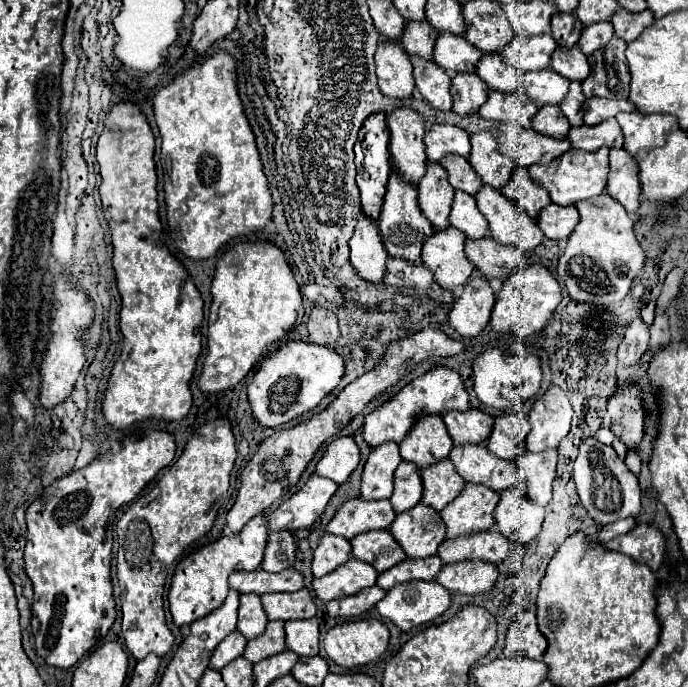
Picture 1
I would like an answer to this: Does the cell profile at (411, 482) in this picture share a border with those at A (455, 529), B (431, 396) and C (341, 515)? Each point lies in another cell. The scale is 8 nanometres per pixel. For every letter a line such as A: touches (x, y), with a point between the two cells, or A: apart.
A: apart
B: apart
C: touches (392, 505)

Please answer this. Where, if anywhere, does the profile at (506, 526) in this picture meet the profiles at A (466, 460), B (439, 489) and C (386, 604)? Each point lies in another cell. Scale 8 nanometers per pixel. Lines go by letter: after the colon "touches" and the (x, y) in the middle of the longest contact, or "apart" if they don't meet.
A: touches (516, 480)
B: apart
C: apart

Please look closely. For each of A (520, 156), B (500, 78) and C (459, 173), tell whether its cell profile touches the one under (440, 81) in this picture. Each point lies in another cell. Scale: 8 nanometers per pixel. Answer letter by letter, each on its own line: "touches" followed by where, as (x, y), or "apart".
A: apart
B: apart
C: apart

